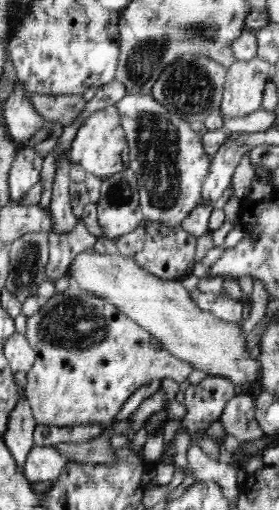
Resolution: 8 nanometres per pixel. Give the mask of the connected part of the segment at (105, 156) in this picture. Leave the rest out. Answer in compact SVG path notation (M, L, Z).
M118 106L93 112L79 127L69 150L69 160L81 165L86 173L104 178L130 168L128 142L122 126Z

